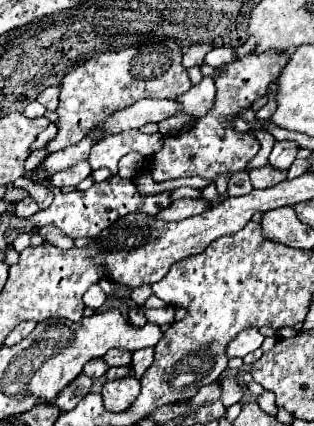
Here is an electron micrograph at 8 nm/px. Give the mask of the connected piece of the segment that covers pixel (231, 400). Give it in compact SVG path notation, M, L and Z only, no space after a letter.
M221 376L219 386L221 386L221 402L225 408L237 404L243 398L243 388L235 376Z

